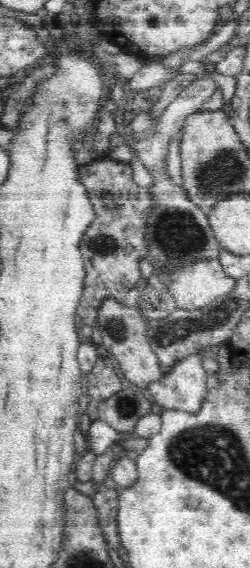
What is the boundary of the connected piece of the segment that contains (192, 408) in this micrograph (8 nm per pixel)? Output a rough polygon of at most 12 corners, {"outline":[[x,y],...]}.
{"outline":[[218,346],[195,351],[148,391],[166,408],[195,412]]}

